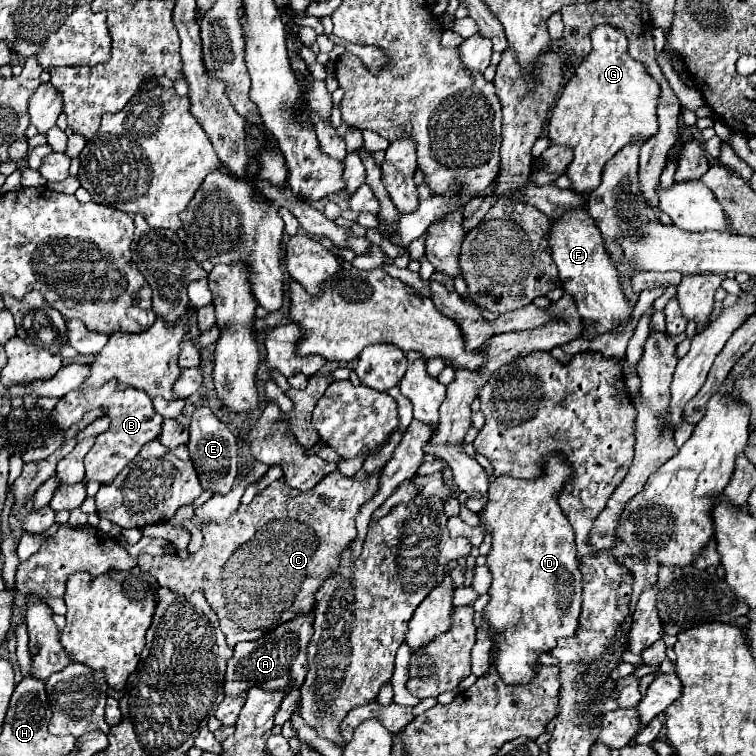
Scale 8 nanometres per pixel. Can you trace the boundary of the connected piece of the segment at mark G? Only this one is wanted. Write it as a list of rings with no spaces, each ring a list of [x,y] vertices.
[[[598,25],[590,37],[592,53],[582,59],[562,89],[548,123],[550,143],[566,145],[574,153],[566,175],[572,181],[572,191],[580,195],[588,195],[600,185],[602,169],[622,147],[630,141],[650,139],[658,131],[656,103],[660,87],[644,65],[628,55],[626,35],[616,27]]]

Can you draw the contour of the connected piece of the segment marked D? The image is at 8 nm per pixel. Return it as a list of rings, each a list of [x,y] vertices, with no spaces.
[[[562,455],[546,457],[546,471],[538,479],[512,479],[510,475],[496,477],[488,489],[488,503],[478,513],[482,525],[492,529],[492,549],[488,553],[486,567],[492,573],[492,585],[488,589],[490,601],[484,607],[482,619],[488,625],[492,639],[492,665],[504,683],[528,685],[536,671],[538,657],[554,649],[560,637],[574,637],[578,631],[578,617],[582,613],[582,573],[576,559],[574,531],[566,515],[558,505],[558,493],[572,469]]]

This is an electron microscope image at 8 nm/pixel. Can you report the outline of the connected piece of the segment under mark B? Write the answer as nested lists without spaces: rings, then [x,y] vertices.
[[[110,381],[96,389],[92,389],[92,387],[90,389],[74,389],[74,391],[66,393],[62,399],[58,399],[56,407],[52,409],[54,433],[64,433],[66,429],[70,429],[70,425],[82,421],[84,413],[90,409],[104,409],[106,415],[110,417],[110,427],[108,427],[108,431],[104,431],[96,437],[94,447],[84,457],[86,481],[110,485],[114,481],[114,477],[138,455],[142,445],[160,435],[162,415],[158,415],[154,411],[152,399],[148,393],[142,393],[140,389],[134,389],[134,387],[122,389],[122,387],[118,387],[116,381]]]

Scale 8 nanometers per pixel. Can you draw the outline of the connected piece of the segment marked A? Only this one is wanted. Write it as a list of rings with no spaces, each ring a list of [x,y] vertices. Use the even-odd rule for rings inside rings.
[[[314,609],[308,613],[300,613],[294,617],[294,621],[286,621],[286,625],[278,625],[278,629],[272,629],[270,633],[262,635],[262,639],[256,641],[242,641],[232,651],[234,655],[226,663],[226,681],[224,681],[224,695],[226,697],[238,697],[238,693],[248,693],[250,687],[262,685],[262,689],[286,689],[290,681],[290,693],[292,689],[300,689],[302,681],[308,673],[308,657],[306,649],[310,643],[310,637],[314,635]]]

